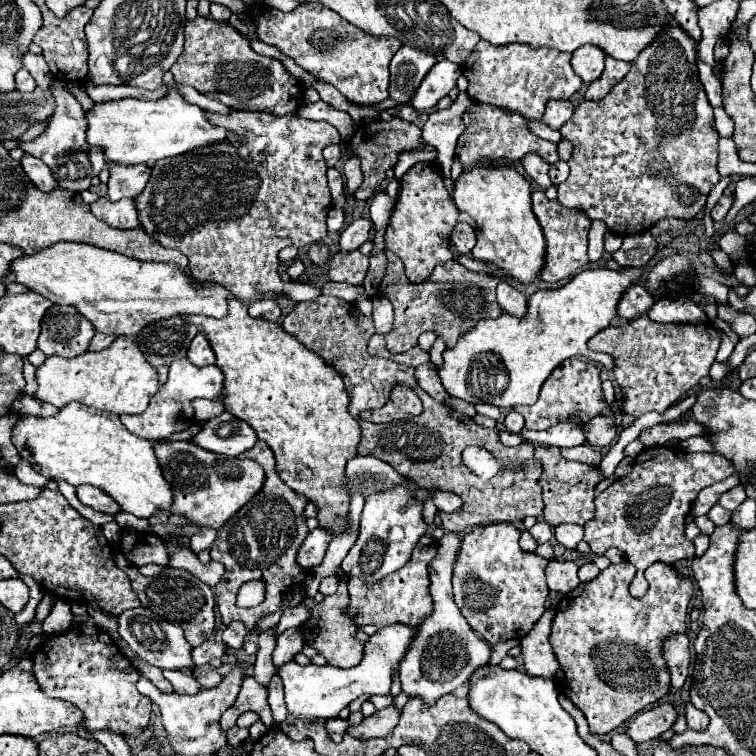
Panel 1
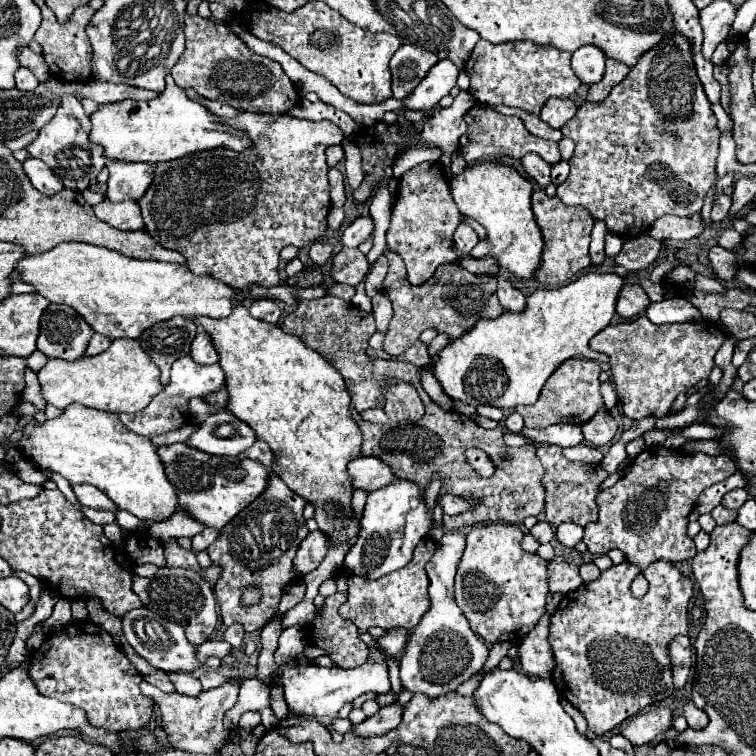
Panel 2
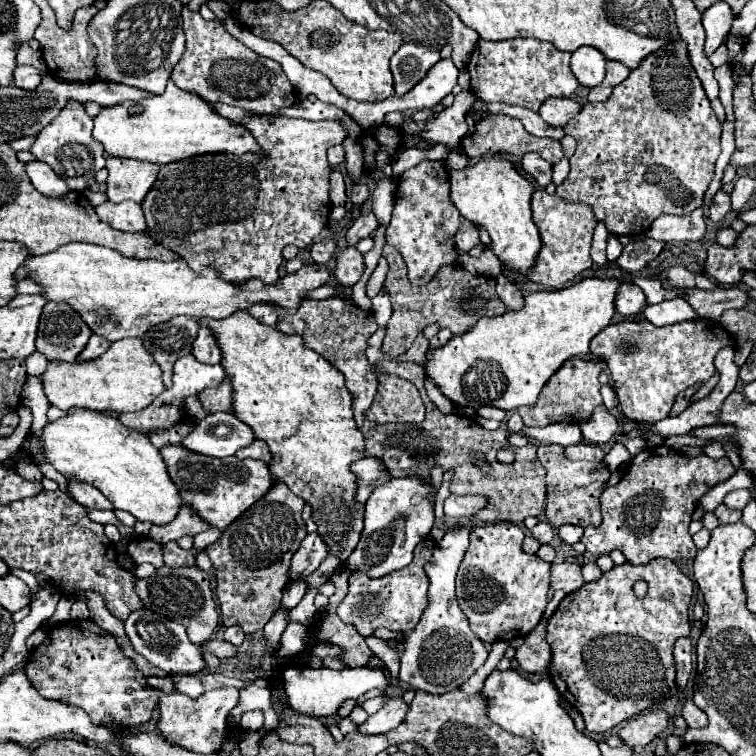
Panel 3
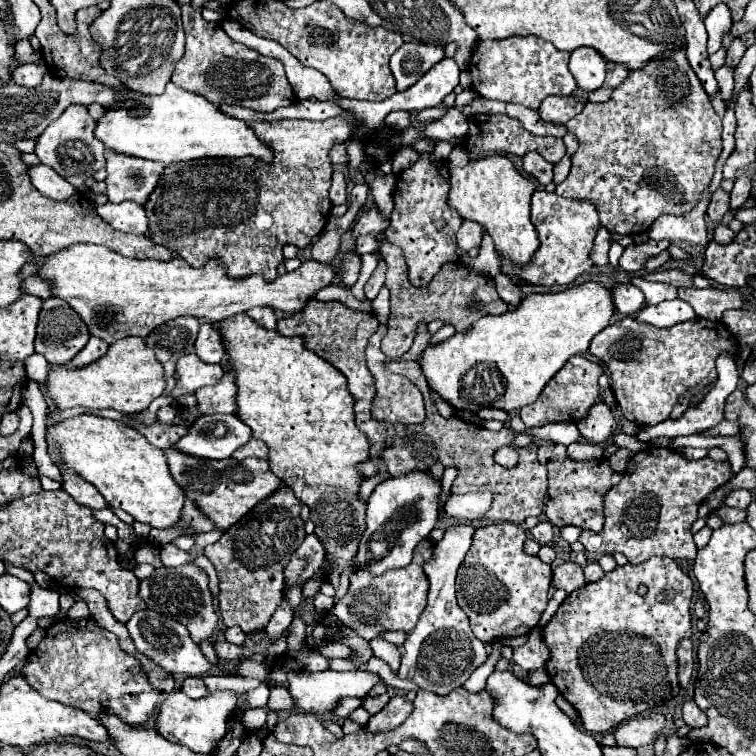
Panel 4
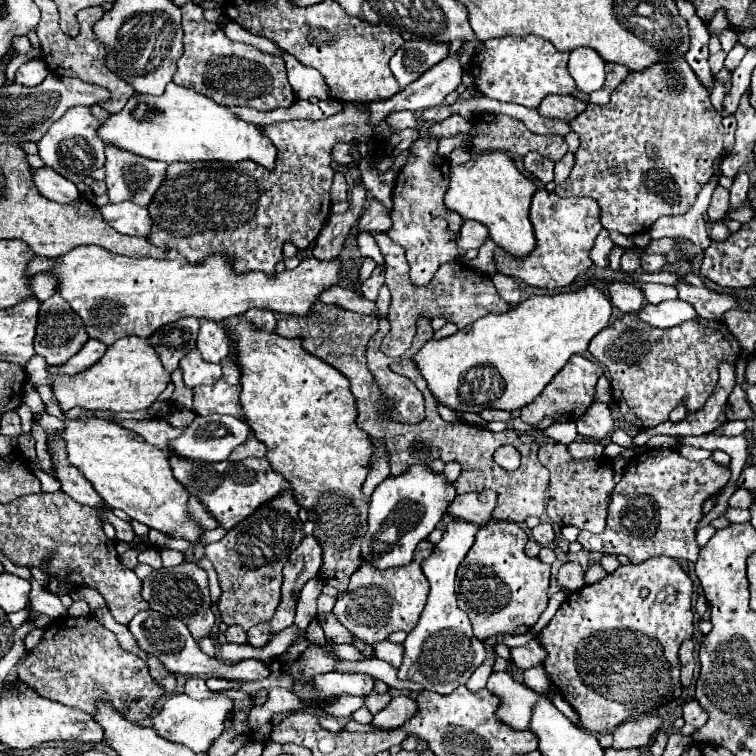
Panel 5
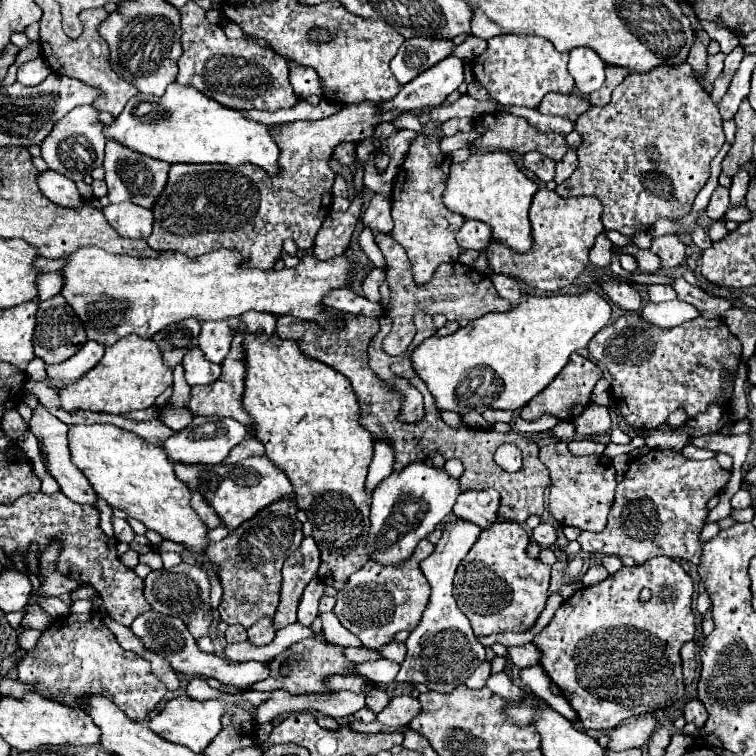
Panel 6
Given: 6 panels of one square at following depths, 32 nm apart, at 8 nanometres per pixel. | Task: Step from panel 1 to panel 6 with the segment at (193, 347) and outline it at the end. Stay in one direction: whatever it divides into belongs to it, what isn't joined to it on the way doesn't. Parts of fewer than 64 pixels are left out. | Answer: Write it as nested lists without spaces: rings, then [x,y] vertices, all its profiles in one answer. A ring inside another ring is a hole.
[[[226,320],[220,322],[202,322],[202,332],[198,336],[198,346],[202,348],[204,356],[210,362],[220,364],[228,350],[230,350],[230,342],[234,338],[234,330]]]

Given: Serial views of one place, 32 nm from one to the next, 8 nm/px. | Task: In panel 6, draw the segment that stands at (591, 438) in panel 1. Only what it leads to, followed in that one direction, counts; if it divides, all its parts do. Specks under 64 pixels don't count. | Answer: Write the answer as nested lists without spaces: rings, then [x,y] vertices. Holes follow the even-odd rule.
[[[588,404],[588,408],[574,420],[574,426],[576,426],[576,432],[580,432],[580,436],[596,436],[596,434],[610,432],[612,422],[609,408]]]

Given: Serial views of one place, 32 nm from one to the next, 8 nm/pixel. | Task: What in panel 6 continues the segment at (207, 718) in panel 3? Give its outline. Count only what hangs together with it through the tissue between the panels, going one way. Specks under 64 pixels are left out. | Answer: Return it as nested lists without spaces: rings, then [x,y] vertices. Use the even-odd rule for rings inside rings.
[[[182,696],[182,698],[172,698],[166,702],[166,706],[160,710],[158,718],[150,718],[148,728],[152,728],[152,732],[156,732],[156,736],[186,746],[192,752],[200,754],[212,740],[214,736],[220,732],[220,718],[226,712],[226,702],[224,700],[206,700],[206,702],[198,702],[192,700],[190,696]]]

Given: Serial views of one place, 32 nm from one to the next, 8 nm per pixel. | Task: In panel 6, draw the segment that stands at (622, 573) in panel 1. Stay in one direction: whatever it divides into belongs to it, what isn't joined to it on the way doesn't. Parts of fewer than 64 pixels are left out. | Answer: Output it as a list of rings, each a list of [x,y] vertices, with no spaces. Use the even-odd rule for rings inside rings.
[[[658,556],[634,568],[624,566],[604,582],[578,590],[560,604],[552,622],[534,636],[532,642],[542,652],[540,666],[562,694],[566,694],[586,730],[612,730],[626,718],[656,712],[684,698],[680,648],[690,642],[696,632],[692,592],[692,578],[684,568],[672,558]],[[646,586],[652,590],[652,598],[642,604],[638,594]]]

